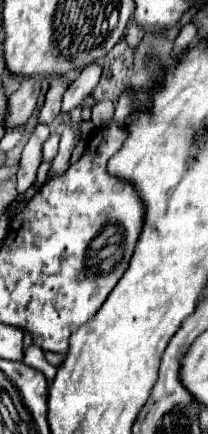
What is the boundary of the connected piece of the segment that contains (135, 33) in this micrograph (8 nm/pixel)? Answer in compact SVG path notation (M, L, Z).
M130 20L128 28L126 28L126 36L124 36L124 40L128 40L128 44L130 44L132 48L136 48L138 42L142 40L142 36L144 36L144 30L142 30L134 20Z

